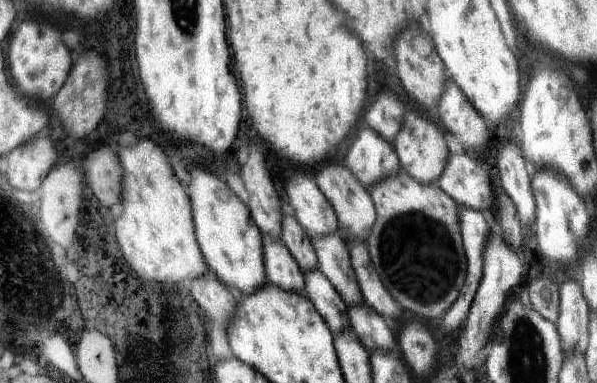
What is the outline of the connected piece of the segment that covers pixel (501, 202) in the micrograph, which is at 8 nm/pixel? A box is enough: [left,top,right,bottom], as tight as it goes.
[494,189,521,252]

